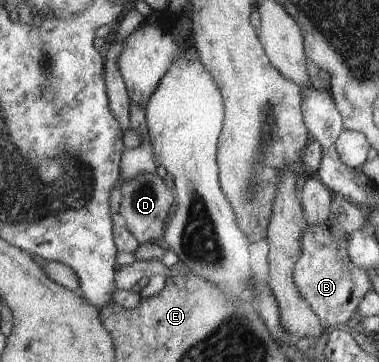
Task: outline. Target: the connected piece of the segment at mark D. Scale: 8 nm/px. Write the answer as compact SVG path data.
M142 173L135 179L126 181L121 188L123 197L120 201L120 214L127 222L127 227L138 239L138 245L154 242L162 238L167 229L166 218L170 217L176 204L174 190L166 186L166 182L156 173Z

